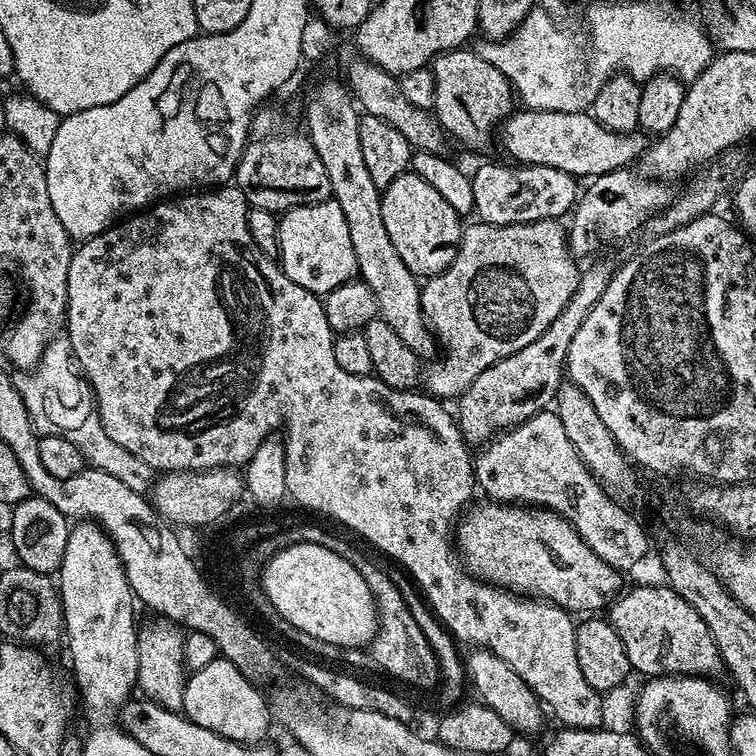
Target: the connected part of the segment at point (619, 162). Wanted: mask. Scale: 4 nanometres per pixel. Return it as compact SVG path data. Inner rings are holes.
M515 111L498 128L500 144L520 166L541 164L562 170L577 178L595 178L619 168L628 168L639 161L646 140L639 131L611 132L588 112Z

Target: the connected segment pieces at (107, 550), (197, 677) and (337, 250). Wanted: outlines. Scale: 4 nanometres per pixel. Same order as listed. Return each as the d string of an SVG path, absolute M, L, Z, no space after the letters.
M76 522L71 525L66 554L58 573L61 609L64 611L64 632L68 640L68 656L76 675L76 688L84 695L84 704L104 720L115 713L133 695L138 684L138 623L130 582L127 581L116 548L99 524Z
M223 658L214 659L185 679L183 715L206 730L214 730L214 734L222 738L255 746L265 739L268 727L274 724L273 709L256 688L259 687L234 663Z
M331 198L317 204L290 208L278 220L278 263L290 282L298 282L306 290L327 294L357 275L354 242L350 242L350 226L342 215L342 206Z

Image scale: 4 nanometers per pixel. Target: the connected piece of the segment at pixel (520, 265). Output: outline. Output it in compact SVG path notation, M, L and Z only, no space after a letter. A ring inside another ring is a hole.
M539 220L514 226L472 222L469 228L467 225L461 231L454 262L450 262L448 269L440 275L431 277L420 290L420 305L424 307L428 326L442 352L444 348L444 360L423 373L422 384L427 395L459 398L487 367L534 342L570 302L582 272L580 268L576 269L577 261L568 247L568 234L562 225L560 220Z

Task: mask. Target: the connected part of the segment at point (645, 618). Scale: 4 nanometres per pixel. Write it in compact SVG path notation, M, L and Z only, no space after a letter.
M661 586L661 588L636 588L633 592L625 591L623 594L616 597L611 605L610 623L616 628L618 638L622 638L622 646L626 646L626 658L630 658L633 669L638 673L641 672L641 677L651 678L653 676L703 676L705 678L715 677L716 671L721 671L722 665L720 662L720 651L714 642L714 638L710 634L710 630L706 626L706 622L702 622L702 614L698 614L698 610L694 610L694 606L690 606L690 602L686 602L678 593L670 587Z

